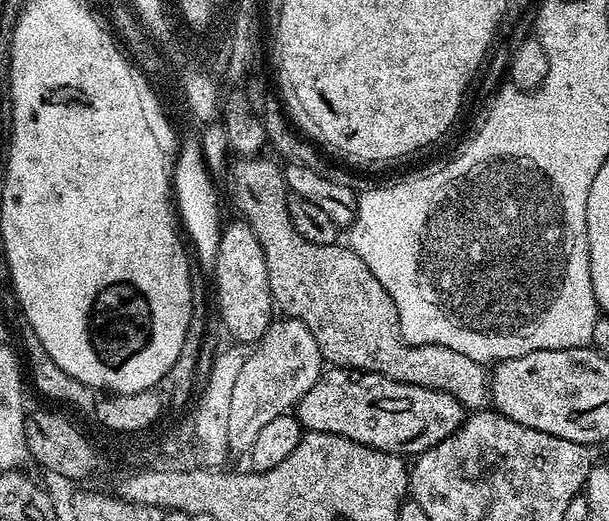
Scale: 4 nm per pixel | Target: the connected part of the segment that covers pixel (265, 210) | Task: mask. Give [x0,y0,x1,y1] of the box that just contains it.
[229,158,492,410]

